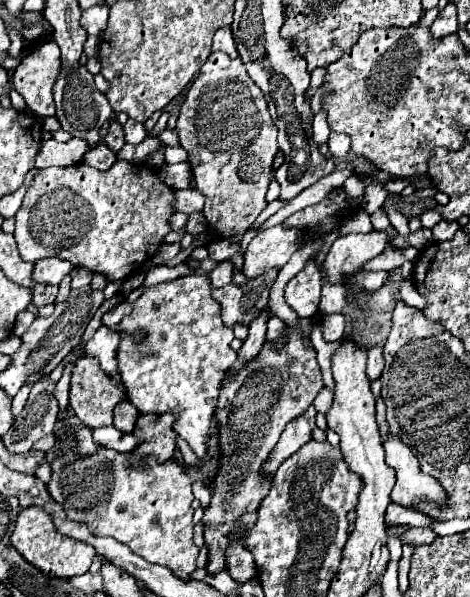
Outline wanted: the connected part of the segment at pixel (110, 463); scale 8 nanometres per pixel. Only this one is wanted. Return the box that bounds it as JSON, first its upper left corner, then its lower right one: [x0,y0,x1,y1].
[47,292,199,580]

